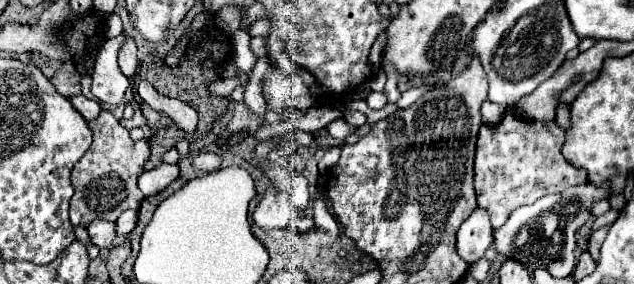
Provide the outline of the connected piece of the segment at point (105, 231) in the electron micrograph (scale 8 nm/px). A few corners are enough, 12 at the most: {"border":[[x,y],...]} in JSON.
{"border":[[111,221],[89,223],[93,245],[109,249],[115,225]]}

